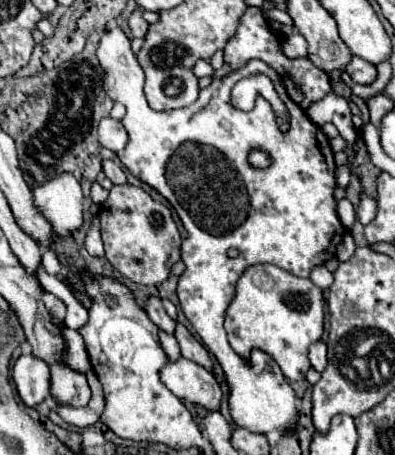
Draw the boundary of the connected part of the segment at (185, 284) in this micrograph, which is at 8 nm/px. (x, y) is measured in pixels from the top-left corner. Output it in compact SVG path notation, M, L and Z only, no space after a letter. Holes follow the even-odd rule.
M115 26L115 28L111 28L111 30L107 30L107 32L103 34L103 38L101 38L101 42L99 42L99 48L97 48L97 60L99 60L101 68L103 68L103 88L105 88L105 92L109 94L109 98L119 100L119 102L127 108L127 114L121 118L121 124L123 124L125 130L127 130L129 142L127 142L127 146L123 148L123 154L121 154L121 152L117 154L119 160L123 162L123 166L125 166L135 178L139 178L141 182L149 184L153 190L157 190L157 192L159 192L159 194L175 208L175 212L179 214L179 218L181 218L181 222L183 222L183 226L185 226L185 230L187 230L187 238L181 242L181 260L185 262L185 272L179 276L179 282L177 282L177 298L179 298L179 304L181 304L183 314L187 316L187 320L191 322L191 326L193 326L193 328L197 330L197 334L201 336L205 348L217 358L219 366L223 368L225 382L227 382L227 386L229 386L229 398L227 398L227 402L229 402L229 412L231 412L233 422L235 422L237 426L241 426L241 428L247 428L247 430L259 432L259 434L267 434L267 432L273 430L273 428L277 428L277 430L293 430L293 424L295 424L295 420L297 420L297 404L295 404L295 392L293 392L293 388L291 388L289 382L283 378L283 374L281 374L279 366L273 362L273 358L269 358L269 354L265 354L263 350L251 350L249 360L245 360L245 358L241 358L241 356L229 346L227 336L225 336L225 328L223 328L223 314L225 314L229 302L233 300L233 294L235 294L235 282L237 282L237 278L243 274L243 270L245 270L247 266L251 266L251 264L275 264L275 266L279 266L279 268L283 268L283 270L287 270L287 272L291 272L291 274L295 274L295 276L307 278L309 272L311 272L315 266L325 264L327 260L331 260L331 258L335 256L337 246L343 242L345 228L343 228L343 224L339 222L339 216L337 216L337 202L335 202L335 198L333 198L333 190L335 190L335 168L337 168L337 166L335 166L333 152L331 152L331 146L329 146L327 136L325 136L325 134L321 132L321 128L315 126L315 124L309 120L309 116L307 116L307 114L305 114L305 112L303 112L303 110L287 96L285 86L281 84L281 76L279 76L271 66L267 66L267 64L261 62L261 60L249 60L241 70L233 70L233 72L229 72L229 74L223 76L223 78L213 78L213 82L211 82L205 90L201 90L201 98L199 98L193 106L179 108L179 110L171 110L171 112L155 112L155 110L149 108L149 104L147 104L147 100L145 100L143 91L145 74L143 74L143 70L141 70L141 66L139 66L139 62L137 62L137 58L135 58L135 54L133 54L133 50L131 50L129 38L123 34L123 30L121 30L119 26ZM259 72L261 72L261 74L267 74L267 76L273 80L273 86L275 86L279 98L283 100L283 104L285 104L285 108L287 108L287 112L289 112L289 116L291 116L291 124L289 124L289 130L287 130L287 132L283 132L283 130L279 128L271 104L265 102L263 98L259 98L257 104L255 104L255 108L249 110L249 112L237 110L237 108L233 108L233 104L231 104L231 88L235 86L235 82L241 80L241 78L245 78L245 76L259 74ZM255 148L259 148L259 150L263 150L263 152L267 152L267 154L271 156L271 164L269 164L267 168L263 168L263 170L261 170L261 168L255 168L255 166L251 166L251 164L247 162L249 152L255 150ZM237 174L241 176L241 180L243 180L243 184L245 184L245 190L247 190L247 194L249 194L249 200L243 200L241 196L237 198L237 194L241 194L241 192L237 192ZM229 248L237 248L237 250L239 250L239 258L231 260L231 258L227 256L227 250L229 250Z

